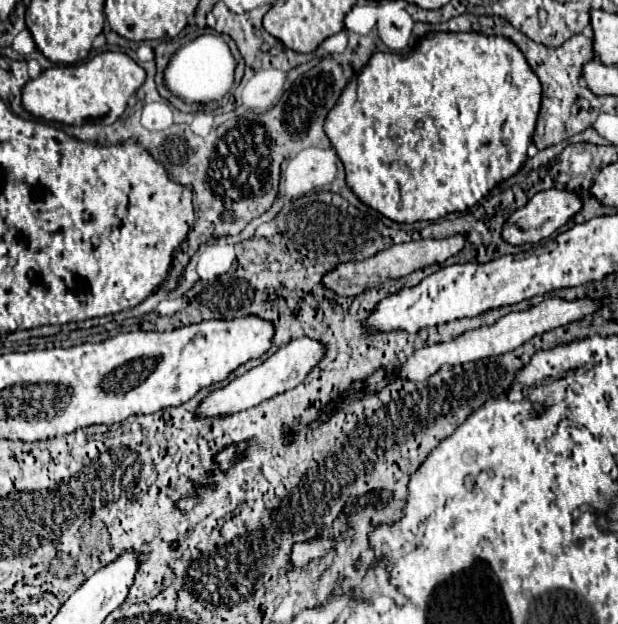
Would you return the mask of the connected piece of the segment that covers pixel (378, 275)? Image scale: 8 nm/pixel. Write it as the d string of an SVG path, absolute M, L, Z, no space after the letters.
M454 234L448 238L430 238L430 240L414 240L414 242L406 242L406 244L396 244L396 246L390 246L390 248L378 252L372 258L340 264L334 272L324 276L324 282L328 288L338 292L340 296L356 296L360 292L364 292L366 288L378 286L386 280L402 278L402 276L412 274L414 270L420 270L420 268L426 268L432 264L440 264L440 262L448 260L450 256L458 254L466 246L466 242L468 242L466 234Z

